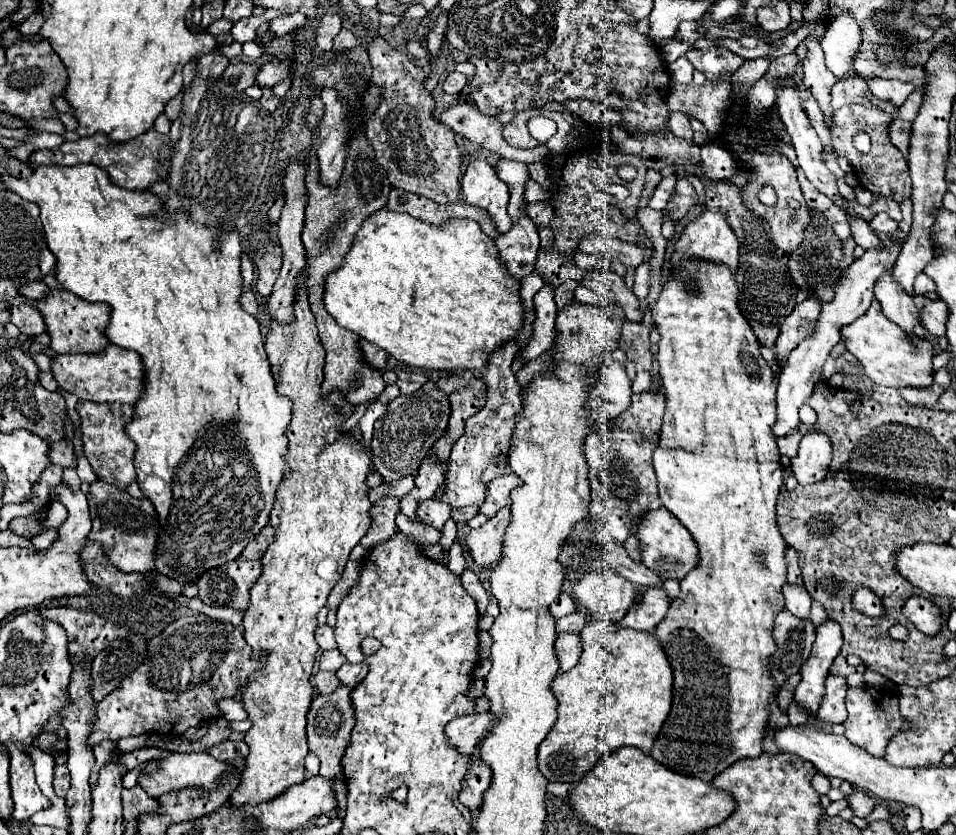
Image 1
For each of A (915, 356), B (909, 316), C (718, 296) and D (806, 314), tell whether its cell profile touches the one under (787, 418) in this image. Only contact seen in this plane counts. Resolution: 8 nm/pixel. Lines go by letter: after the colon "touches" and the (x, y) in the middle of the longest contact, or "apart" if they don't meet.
A: touches (855, 319)
B: touches (876, 280)
C: touches (775, 407)
D: touches (807, 335)

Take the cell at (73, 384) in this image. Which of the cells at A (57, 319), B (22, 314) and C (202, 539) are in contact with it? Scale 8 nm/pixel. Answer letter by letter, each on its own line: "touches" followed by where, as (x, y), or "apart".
A: touches (83, 352)
B: apart
C: touches (141, 366)

